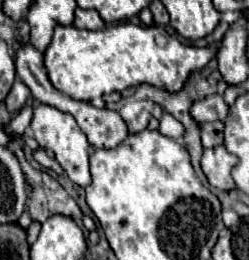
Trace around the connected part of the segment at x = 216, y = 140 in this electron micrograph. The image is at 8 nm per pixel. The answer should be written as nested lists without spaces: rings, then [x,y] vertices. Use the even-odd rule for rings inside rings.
[[[205,122],[201,124],[201,142],[203,148],[215,148],[223,144],[223,122]]]

